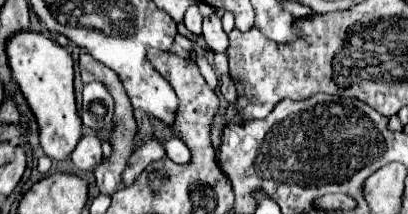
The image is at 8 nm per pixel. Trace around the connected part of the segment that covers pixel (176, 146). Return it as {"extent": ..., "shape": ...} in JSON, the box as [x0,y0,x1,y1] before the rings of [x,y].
{"extent":[165,138,191,164],"shape":[[[173,138],[173,140],[167,140],[165,142],[165,150],[167,150],[167,156],[177,162],[177,164],[189,164],[191,162],[191,152],[189,148],[185,146],[183,140],[179,138]]]}

